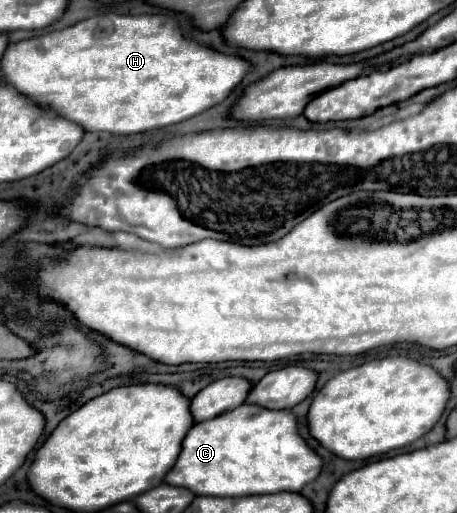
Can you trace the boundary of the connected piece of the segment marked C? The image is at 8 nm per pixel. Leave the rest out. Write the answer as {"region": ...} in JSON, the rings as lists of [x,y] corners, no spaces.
{"region":[[[241,405],[221,417],[195,423],[183,439],[177,465],[165,475],[165,483],[173,487],[189,489],[195,495],[211,497],[245,497],[245,495],[269,495],[291,491],[299,493],[303,485],[313,481],[321,471],[321,459],[307,447],[297,433],[297,423],[287,411],[269,411],[257,405]]]}

